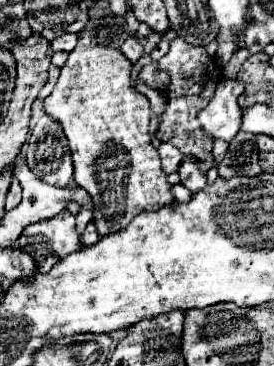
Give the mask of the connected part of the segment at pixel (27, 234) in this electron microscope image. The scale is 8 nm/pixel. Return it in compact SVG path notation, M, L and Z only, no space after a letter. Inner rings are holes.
M66 210L44 222L30 224L22 230L18 248L36 260L38 272L50 272L50 268L66 254L80 250L74 216Z

